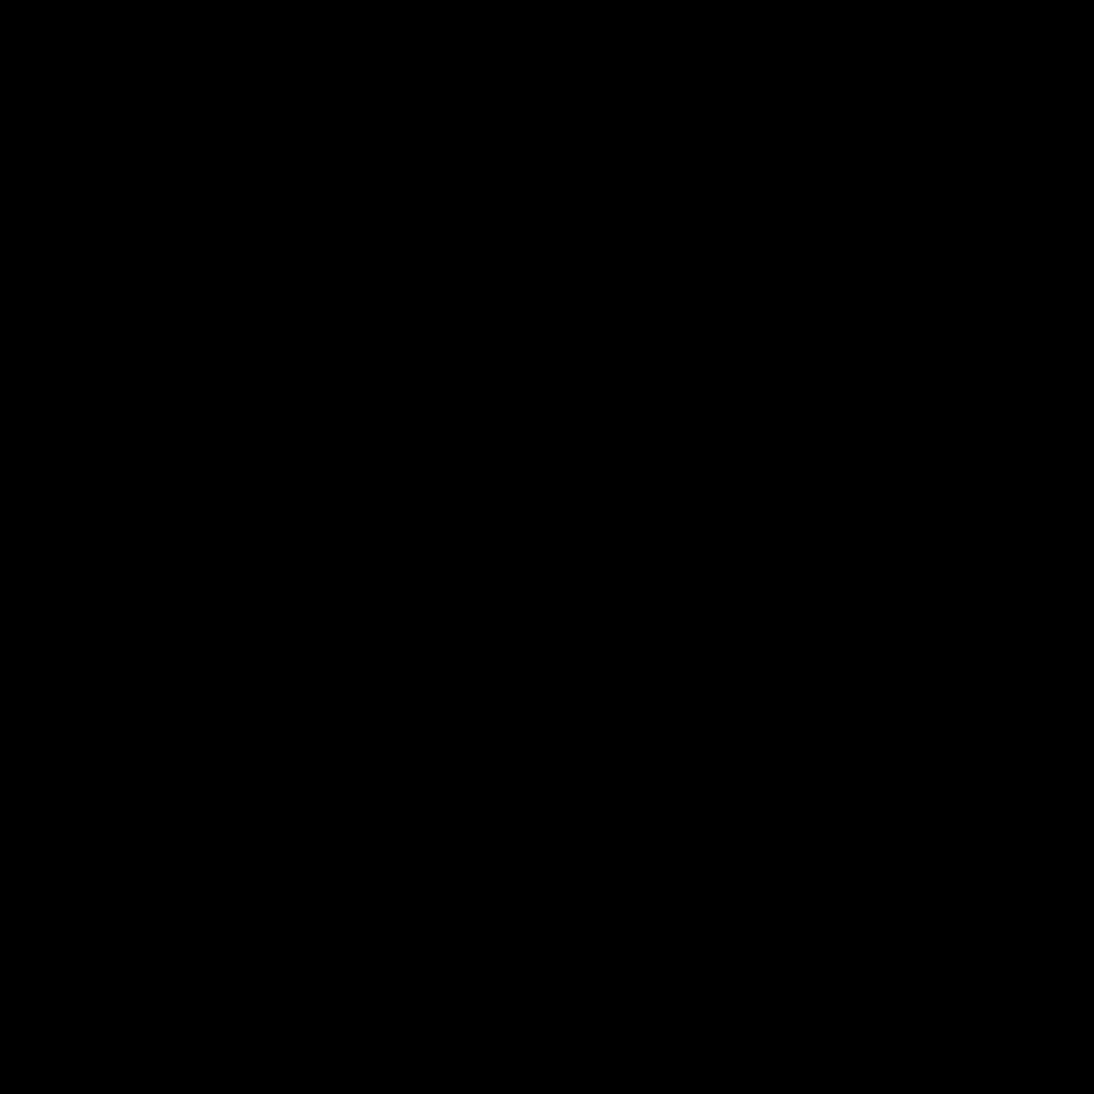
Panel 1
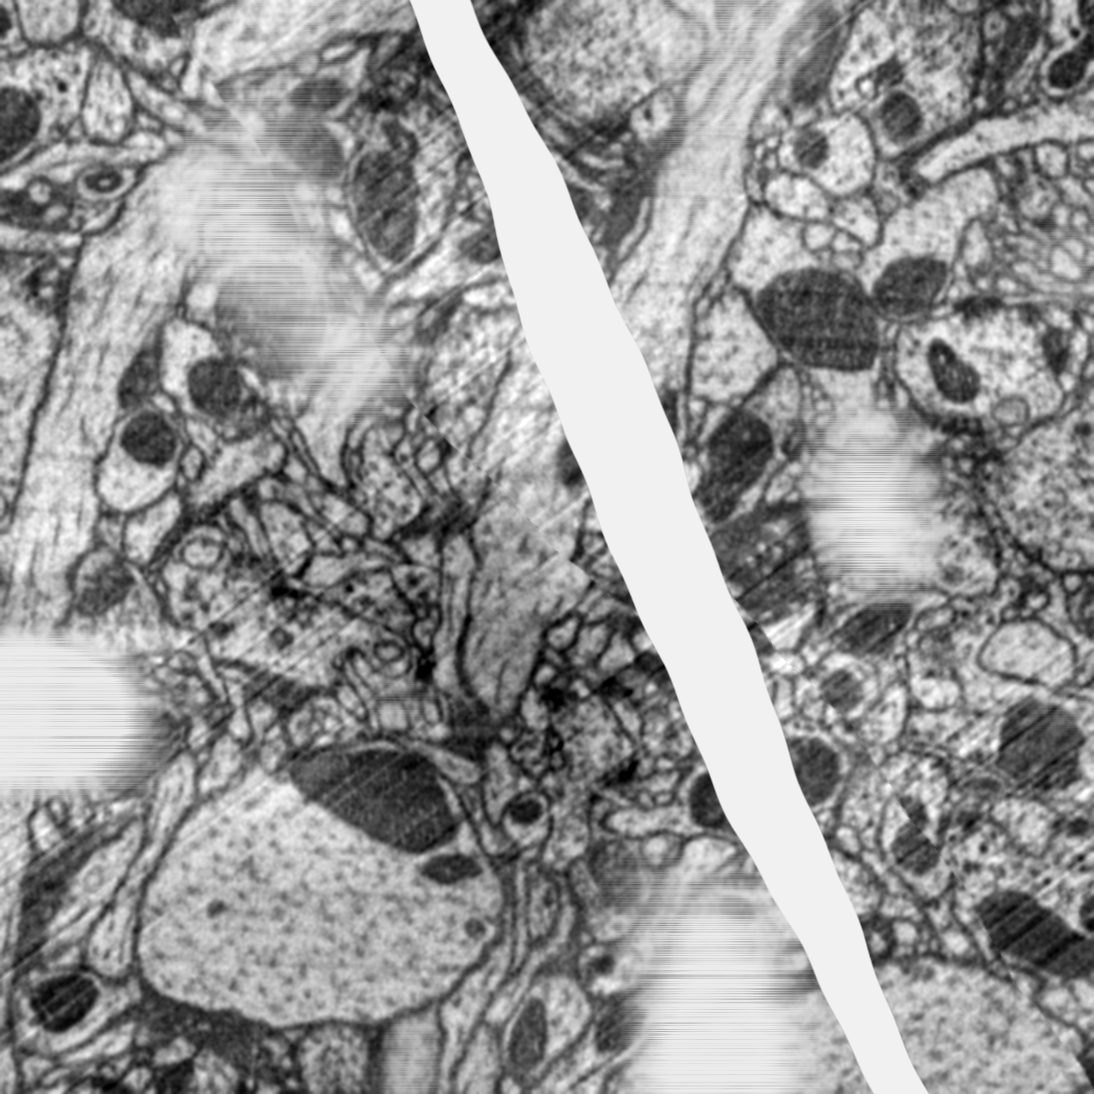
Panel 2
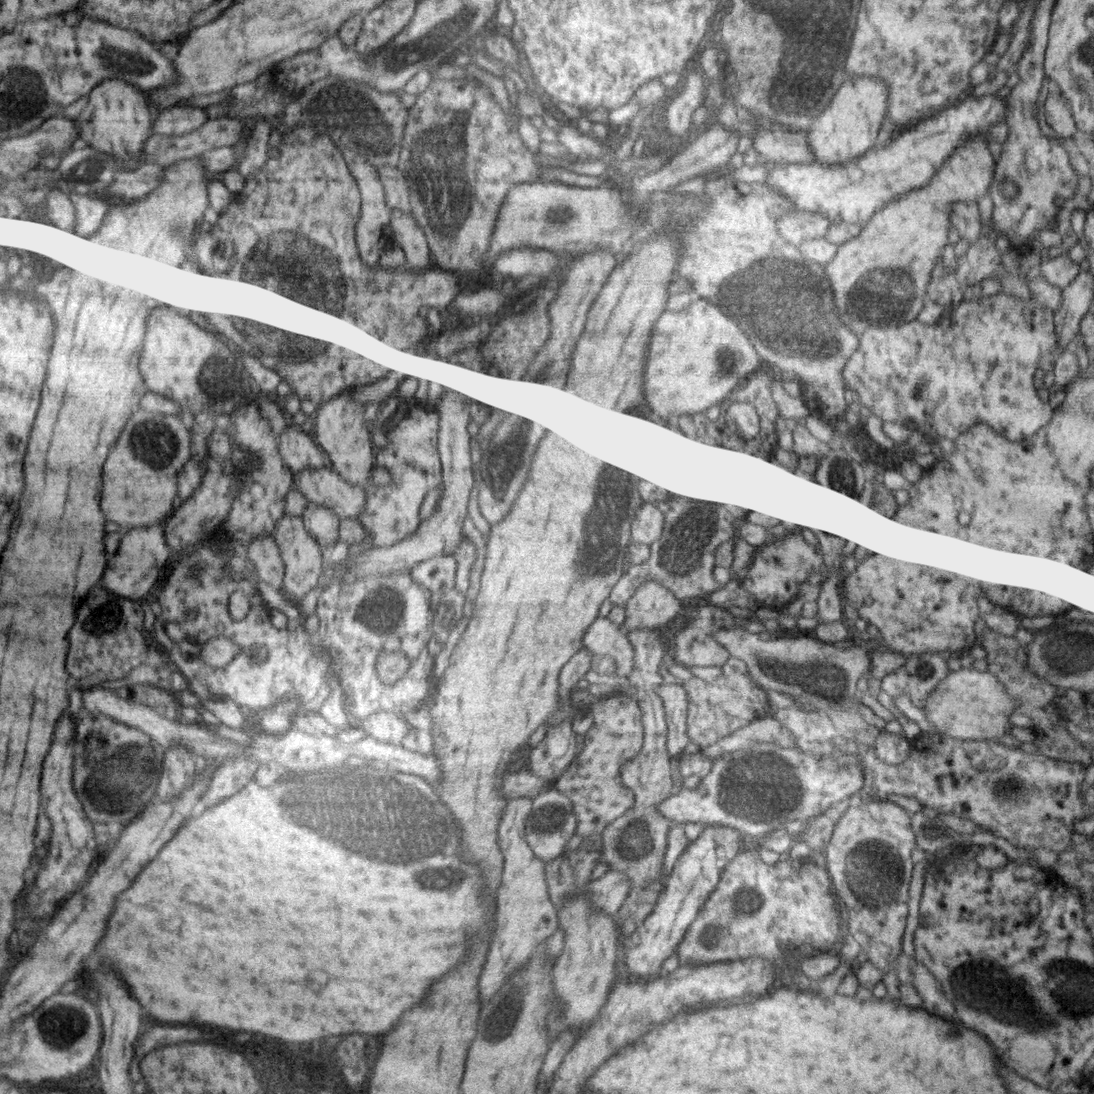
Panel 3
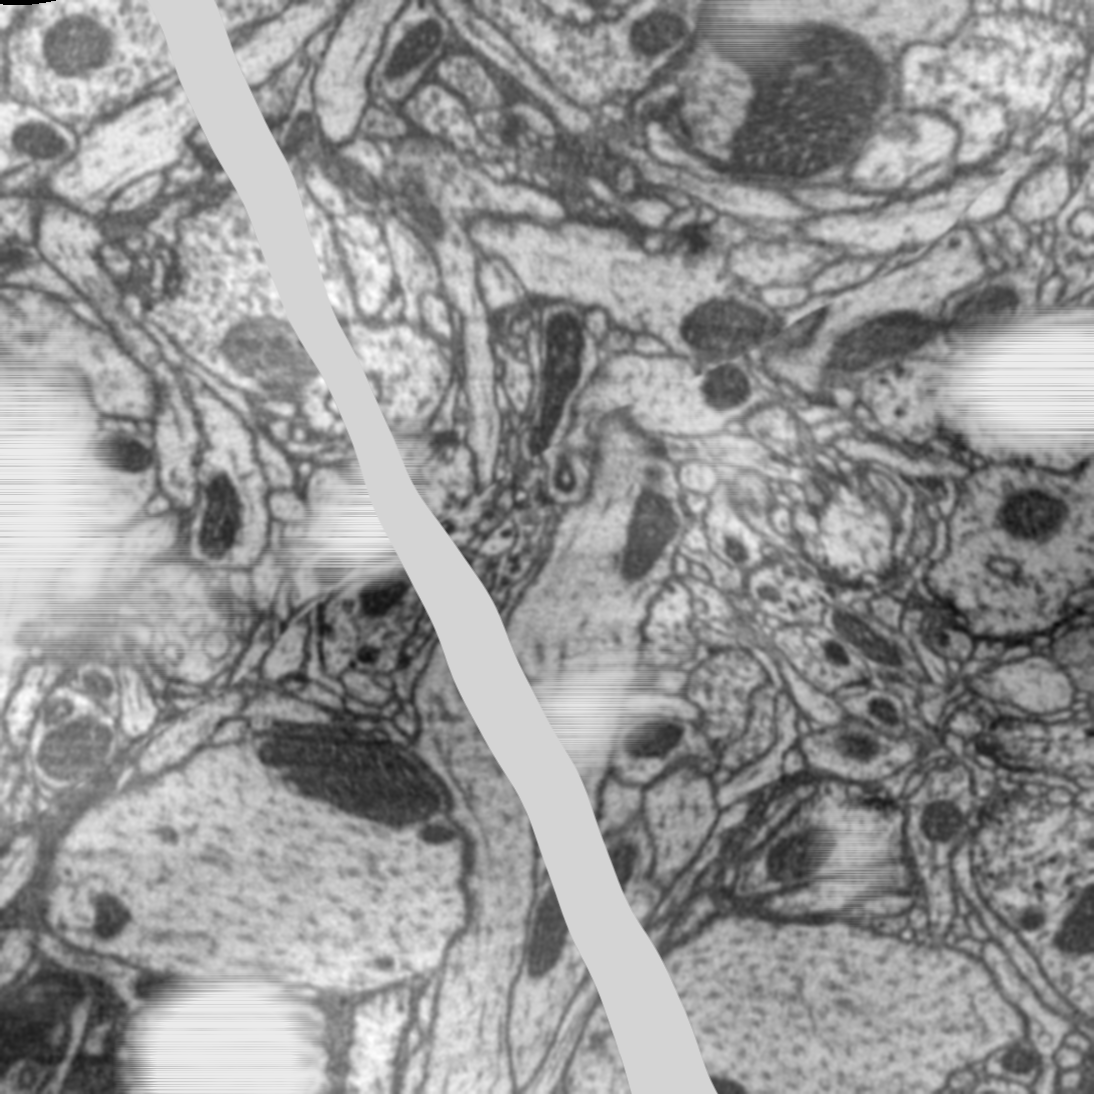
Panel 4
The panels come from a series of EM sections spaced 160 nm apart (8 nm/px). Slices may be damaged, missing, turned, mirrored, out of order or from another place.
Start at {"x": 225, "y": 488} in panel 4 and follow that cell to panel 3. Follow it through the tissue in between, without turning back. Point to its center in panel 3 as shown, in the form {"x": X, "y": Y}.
{"x": 262, "y": 499}

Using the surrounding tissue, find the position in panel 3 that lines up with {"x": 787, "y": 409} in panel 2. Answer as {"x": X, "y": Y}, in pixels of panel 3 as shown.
{"x": 760, "y": 411}

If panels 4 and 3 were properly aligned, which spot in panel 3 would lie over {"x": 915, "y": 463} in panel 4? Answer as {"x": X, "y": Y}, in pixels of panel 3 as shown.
{"x": 881, "y": 445}

